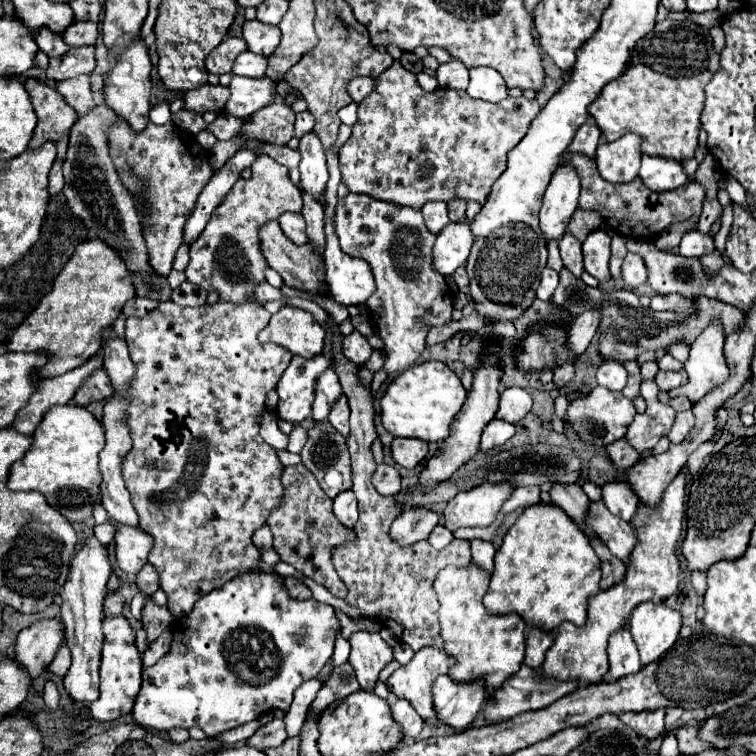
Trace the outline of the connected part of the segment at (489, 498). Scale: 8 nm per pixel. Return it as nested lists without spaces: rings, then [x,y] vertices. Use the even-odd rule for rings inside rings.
[[[479,484],[479,488],[463,490],[447,504],[443,524],[453,532],[467,526],[489,526],[515,490],[515,484]]]

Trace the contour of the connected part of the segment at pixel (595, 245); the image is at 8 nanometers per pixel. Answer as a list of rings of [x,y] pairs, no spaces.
[[[599,228],[587,236],[583,242],[583,256],[585,256],[585,270],[595,276],[599,282],[607,282],[609,276],[609,256],[611,256],[611,236]]]

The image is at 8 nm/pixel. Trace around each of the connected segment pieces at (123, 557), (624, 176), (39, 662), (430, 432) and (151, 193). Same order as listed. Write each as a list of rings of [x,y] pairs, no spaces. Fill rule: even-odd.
[[[119,524],[115,532],[115,544],[117,544],[117,566],[123,572],[137,574],[149,562],[153,540],[141,528]]]
[[[625,134],[615,142],[601,142],[595,154],[599,174],[611,182],[631,182],[637,178],[641,160],[641,136]]]
[[[59,618],[39,620],[23,632],[19,632],[15,642],[15,662],[29,678],[37,678],[45,672],[55,658],[55,652],[63,640],[63,624]]]
[[[423,362],[399,374],[385,390],[381,398],[381,422],[395,438],[391,444],[391,454],[403,468],[415,468],[427,456],[427,442],[441,444],[449,436],[449,426],[459,414],[467,390],[463,388],[459,376],[443,362]]]
[[[119,122],[111,126],[109,142],[111,158],[127,190],[133,194],[137,186],[137,190],[147,196],[149,218],[143,224],[143,234],[147,242],[149,264],[159,276],[167,278],[173,270],[175,252],[183,242],[185,222],[195,208],[195,200],[213,176],[209,156],[205,154],[207,150],[203,150],[193,136],[187,136],[187,132],[183,132],[173,122],[163,126],[149,122],[143,132],[133,132],[125,122]],[[135,176],[141,180],[135,182]]]

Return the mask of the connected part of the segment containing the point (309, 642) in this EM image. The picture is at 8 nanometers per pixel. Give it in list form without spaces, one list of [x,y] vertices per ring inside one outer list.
[[[269,572],[241,574],[205,594],[195,604],[193,612],[175,624],[169,652],[155,666],[143,670],[143,684],[135,698],[131,718],[137,726],[157,732],[199,726],[207,736],[215,736],[251,722],[271,708],[287,712],[295,690],[305,680],[315,678],[333,656],[339,632],[341,624],[333,606],[313,598],[293,600],[283,592],[279,576]]]

